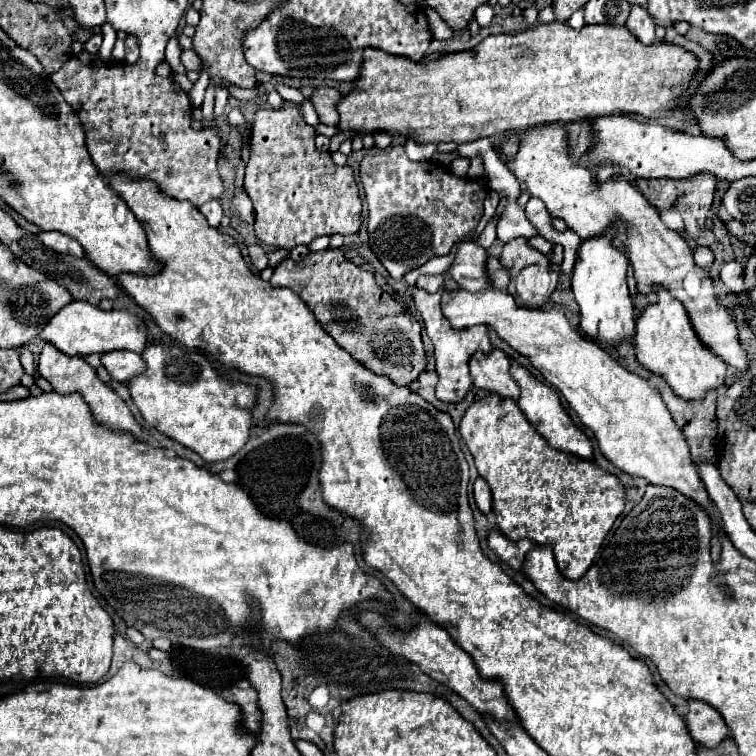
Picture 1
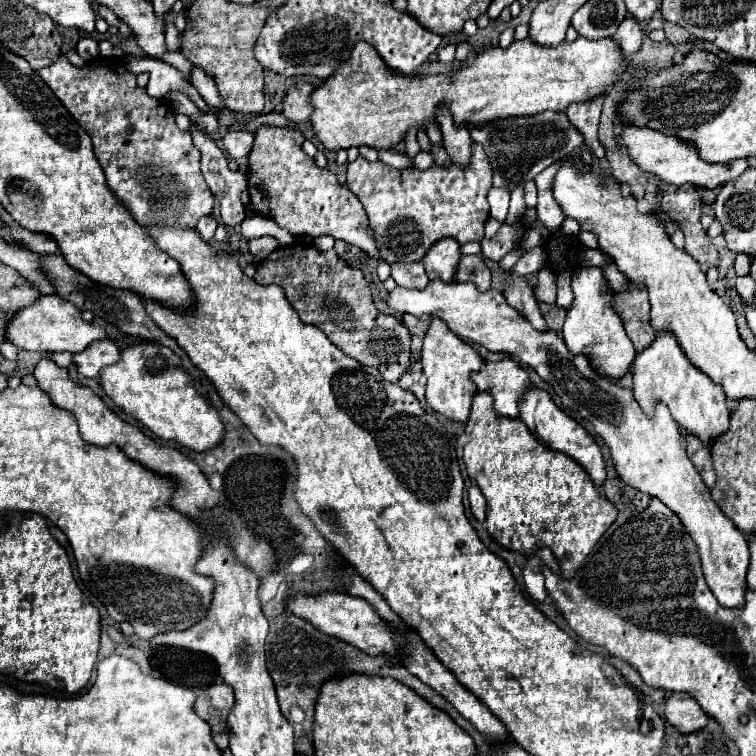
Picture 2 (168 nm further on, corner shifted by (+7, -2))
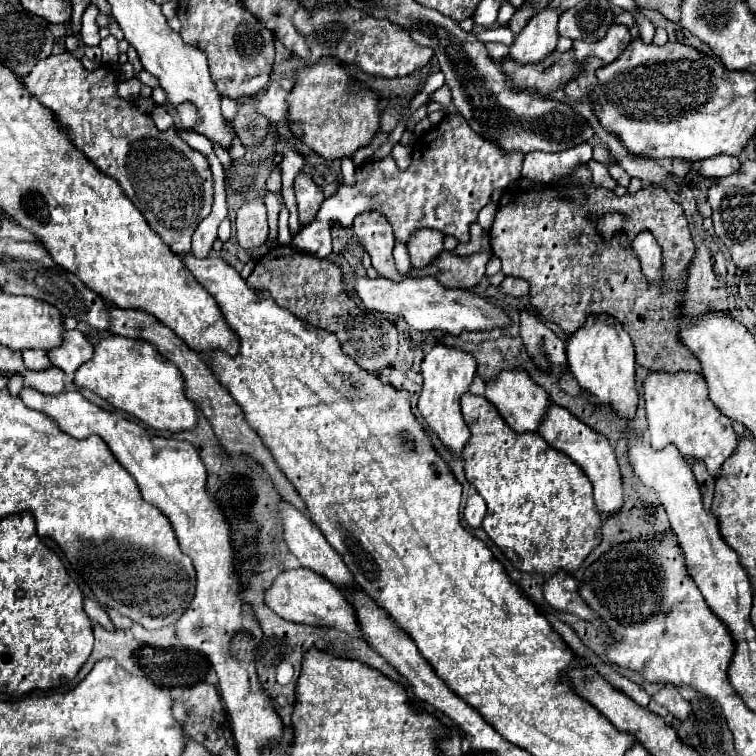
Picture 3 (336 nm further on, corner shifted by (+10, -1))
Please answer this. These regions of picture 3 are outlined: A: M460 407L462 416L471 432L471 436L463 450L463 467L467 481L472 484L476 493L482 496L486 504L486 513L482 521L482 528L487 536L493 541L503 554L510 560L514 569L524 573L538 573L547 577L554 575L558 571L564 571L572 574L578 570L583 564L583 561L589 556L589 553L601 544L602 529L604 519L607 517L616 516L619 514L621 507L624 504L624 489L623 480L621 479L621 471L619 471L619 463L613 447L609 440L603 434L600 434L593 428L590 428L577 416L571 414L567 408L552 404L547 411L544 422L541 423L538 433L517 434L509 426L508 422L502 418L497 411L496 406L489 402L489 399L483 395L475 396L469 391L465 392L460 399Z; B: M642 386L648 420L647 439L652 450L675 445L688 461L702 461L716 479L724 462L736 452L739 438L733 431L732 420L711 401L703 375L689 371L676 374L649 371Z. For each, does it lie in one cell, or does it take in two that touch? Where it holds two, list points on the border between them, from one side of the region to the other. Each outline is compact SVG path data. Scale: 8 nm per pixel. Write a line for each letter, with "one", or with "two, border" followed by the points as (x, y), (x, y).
A: two, border (537, 433), (550, 445), (567, 455), (586, 475), (592, 488), (594, 507), (604, 518)
B: one

